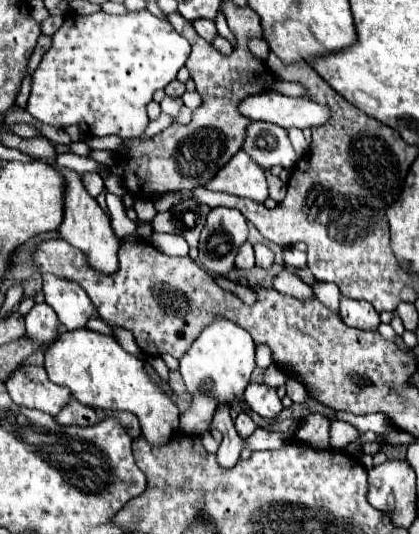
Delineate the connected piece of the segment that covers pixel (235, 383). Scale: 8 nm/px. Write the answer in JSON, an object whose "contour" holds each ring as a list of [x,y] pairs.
{"contour":[[[216,315],[212,323],[200,333],[200,337],[186,351],[186,355],[180,359],[180,373],[184,377],[188,391],[194,397],[190,409],[180,415],[180,429],[184,433],[208,431],[214,409],[220,403],[232,403],[234,397],[242,397],[254,367],[256,367],[254,341],[250,333],[244,331],[240,325],[232,323],[230,319]]]}

